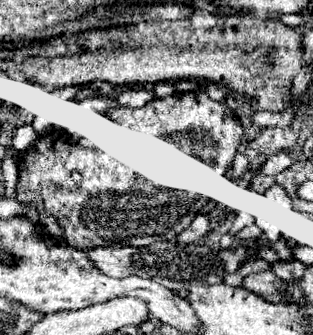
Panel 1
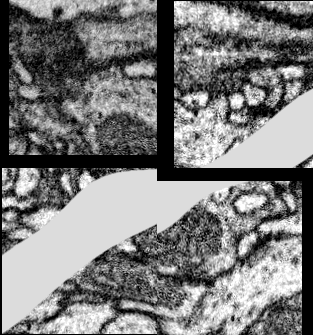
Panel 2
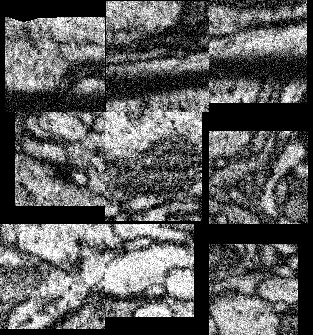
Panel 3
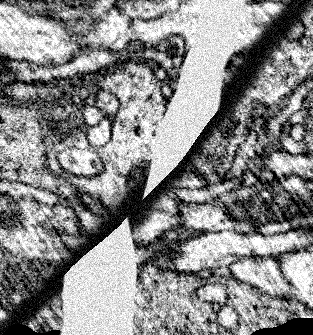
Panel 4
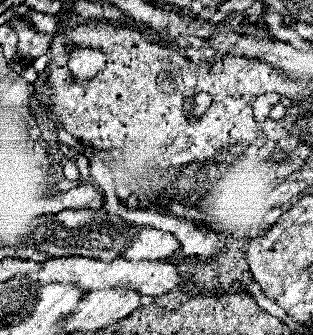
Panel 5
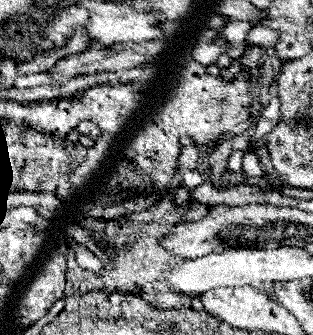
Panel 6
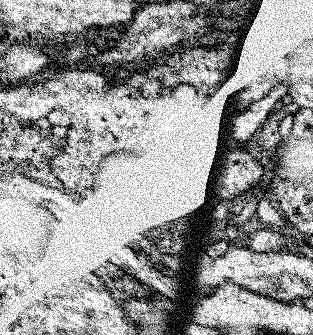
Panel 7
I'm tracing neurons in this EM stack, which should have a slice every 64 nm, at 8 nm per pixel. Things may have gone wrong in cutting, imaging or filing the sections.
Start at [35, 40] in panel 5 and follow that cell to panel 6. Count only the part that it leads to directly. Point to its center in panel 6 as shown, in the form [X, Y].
[261, 38]

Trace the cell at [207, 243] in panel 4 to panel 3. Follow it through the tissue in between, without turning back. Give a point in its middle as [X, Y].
[130, 274]

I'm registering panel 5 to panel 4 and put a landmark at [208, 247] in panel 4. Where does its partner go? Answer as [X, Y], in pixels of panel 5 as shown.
[170, 274]

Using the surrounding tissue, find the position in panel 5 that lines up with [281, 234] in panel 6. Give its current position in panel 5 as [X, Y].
[50, 241]

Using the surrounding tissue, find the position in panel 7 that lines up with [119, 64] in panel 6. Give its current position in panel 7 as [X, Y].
[90, 45]

